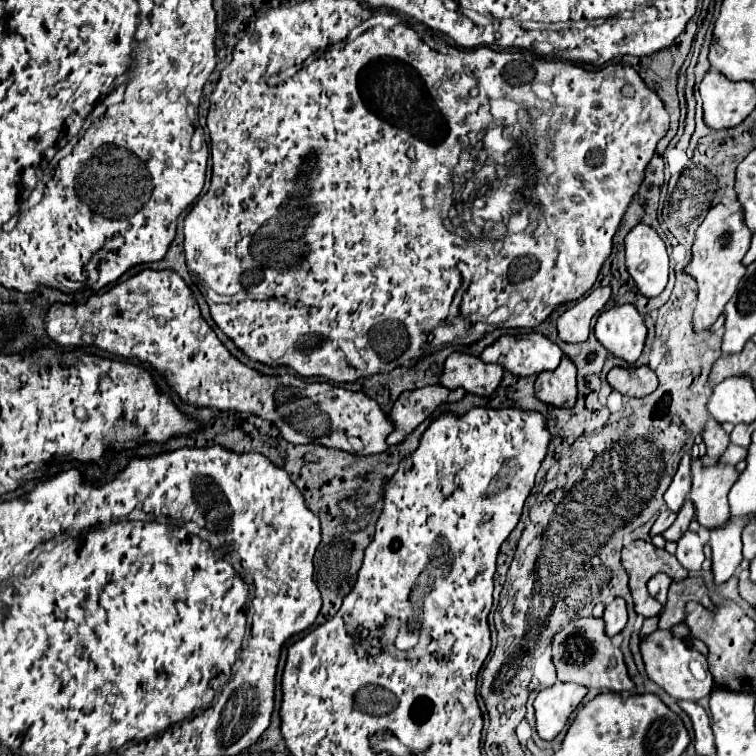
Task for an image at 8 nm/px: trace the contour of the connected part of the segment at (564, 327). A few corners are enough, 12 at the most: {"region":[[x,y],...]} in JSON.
{"region":[[610,285],[592,289],[558,319],[558,337],[588,339],[592,317],[610,299]]}

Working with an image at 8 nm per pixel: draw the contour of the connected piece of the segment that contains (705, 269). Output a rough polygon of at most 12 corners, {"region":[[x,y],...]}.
{"region":[[740,201],[700,223],[690,273],[694,329],[710,329],[746,273]]}

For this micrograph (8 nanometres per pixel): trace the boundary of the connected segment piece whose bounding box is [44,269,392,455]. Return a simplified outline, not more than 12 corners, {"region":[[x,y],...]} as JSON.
{"region":[[172,269],[54,303],[60,347],[150,365],[182,403],[268,419],[290,443],[388,449],[374,399],[222,345]]}

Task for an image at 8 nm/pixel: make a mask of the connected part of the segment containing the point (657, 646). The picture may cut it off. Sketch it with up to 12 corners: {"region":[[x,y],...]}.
{"region":[[654,631],[646,675],[676,701],[700,701],[714,681],[706,657]]}

